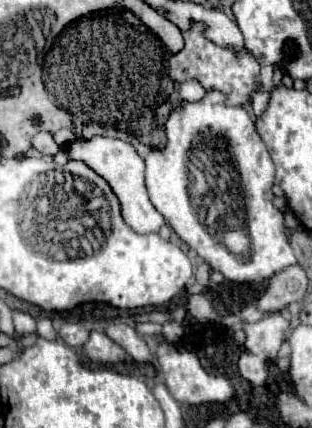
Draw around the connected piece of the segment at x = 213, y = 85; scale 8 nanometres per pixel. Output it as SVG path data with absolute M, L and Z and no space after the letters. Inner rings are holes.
M194 25L190 31L184 33L184 49L178 55L170 55L170 77L178 83L188 79L198 79L204 89L220 89L228 95L230 105L244 105L252 93L256 91L256 83L260 79L260 67L256 59L244 51L242 55L236 55L230 49L216 47L212 41L208 41L202 35L204 27Z

